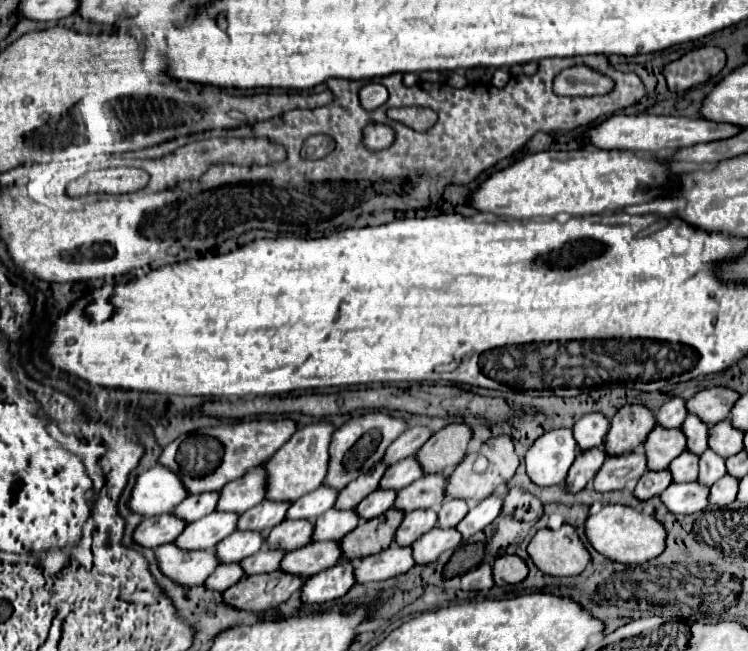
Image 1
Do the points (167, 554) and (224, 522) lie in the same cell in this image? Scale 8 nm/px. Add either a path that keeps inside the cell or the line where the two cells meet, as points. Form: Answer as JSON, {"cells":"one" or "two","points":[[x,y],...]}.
{"cells":"two","points":[[174,542],[174,545],[176,545],[176,547],[179,547],[184,551],[214,551]]}

